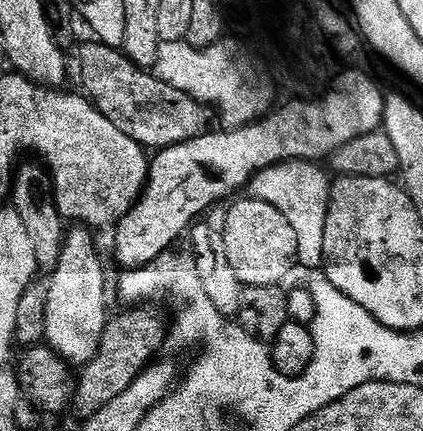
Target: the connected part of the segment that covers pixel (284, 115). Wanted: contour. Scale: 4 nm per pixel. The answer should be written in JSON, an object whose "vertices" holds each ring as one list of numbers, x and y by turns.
{"vertices":[[346,72,331,86,330,92,323,96,318,96,315,100,294,100,283,108,276,108,266,112,253,124,231,127,223,130,224,132,207,130,201,136,167,148,159,148,153,153,146,169,146,184,142,188,142,195,113,229,114,256,118,259,119,269,142,268,171,251,177,245,174,243,189,233,192,225,201,217,198,216,201,212,208,211,221,200,229,201,235,197,238,194,236,192,249,183,254,173,263,172,274,164,287,164,290,160,325,161,336,150,340,150,340,146,352,142,352,138,379,131,384,124,386,96,381,86,368,73]]}

